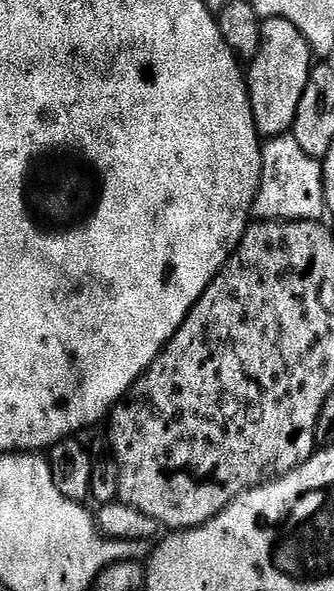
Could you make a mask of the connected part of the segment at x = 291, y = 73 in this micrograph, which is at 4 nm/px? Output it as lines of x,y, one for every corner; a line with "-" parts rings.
271,18
261,25
261,45
247,64
247,83
251,114
255,118
257,135
262,138
292,133
299,98
307,90
307,78
315,67
315,57
307,39
283,18

